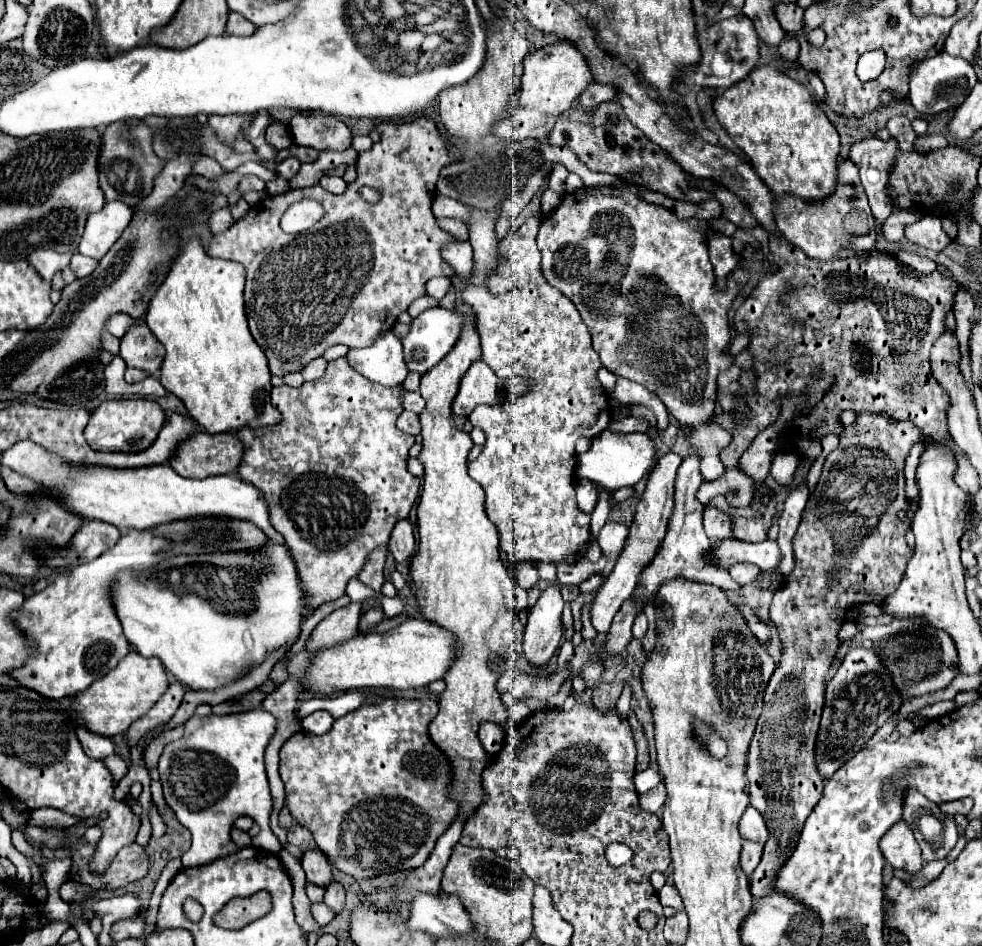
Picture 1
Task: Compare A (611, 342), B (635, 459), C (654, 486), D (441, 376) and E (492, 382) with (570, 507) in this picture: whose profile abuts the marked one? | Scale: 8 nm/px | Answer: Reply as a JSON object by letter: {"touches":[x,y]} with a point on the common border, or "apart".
{"A":{"touches":[565,295]},"B":{"touches":[574,466]},"C":"apart","D":{"touches":[484,502]},"E":{"touches":[505,378]}}

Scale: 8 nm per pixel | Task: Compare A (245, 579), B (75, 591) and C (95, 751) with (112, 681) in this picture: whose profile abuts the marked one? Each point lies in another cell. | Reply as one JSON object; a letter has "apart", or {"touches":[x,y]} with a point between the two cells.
{"A":{"touches":[151,657]},"B":{"touches":[100,677]},"C":{"touches":[94,733]}}

